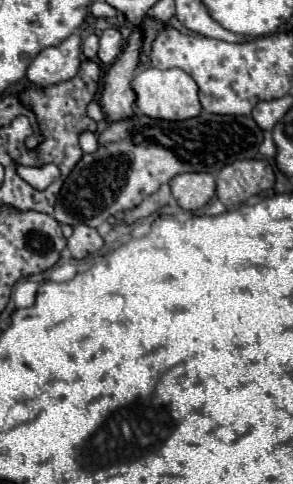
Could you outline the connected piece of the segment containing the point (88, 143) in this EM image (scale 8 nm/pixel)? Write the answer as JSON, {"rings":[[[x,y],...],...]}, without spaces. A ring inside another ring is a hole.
{"rings":[[[84,132],[84,134],[80,136],[80,148],[82,148],[82,152],[86,152],[86,154],[96,152],[96,150],[98,150],[98,138],[96,138],[96,134]]]}

